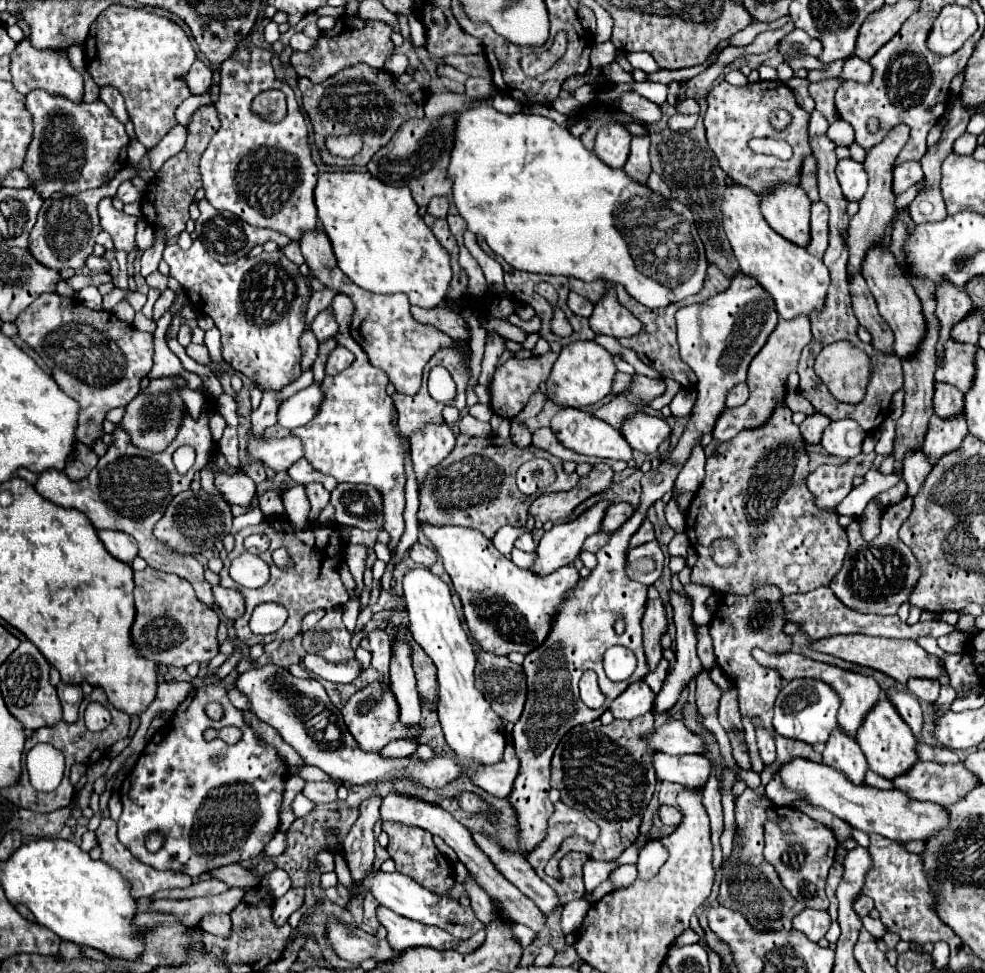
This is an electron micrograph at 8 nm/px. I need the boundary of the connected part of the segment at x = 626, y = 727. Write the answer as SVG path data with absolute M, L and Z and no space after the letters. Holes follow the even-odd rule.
M646 713L632 721L614 719L606 727L600 721L592 721L588 725L574 727L570 733L562 737L560 745L556 747L552 759L552 787L562 793L562 799L554 803L556 811L548 821L548 837L526 859L532 863L538 877L546 879L546 883L552 889L556 889L562 905L584 897L586 889L582 881L582 865L586 863L588 857L614 861L622 855L626 847L630 847L638 839L642 815L652 799L656 785L656 775L652 769L654 749L642 741L646 733L652 733L652 727L654 727L652 713ZM570 835L580 835L580 837L570 839L570 847L566 849L568 855L560 859L560 873L564 879L556 881L552 877L546 877L544 873L546 861L558 851L560 843ZM570 851L582 851L582 853L570 853Z

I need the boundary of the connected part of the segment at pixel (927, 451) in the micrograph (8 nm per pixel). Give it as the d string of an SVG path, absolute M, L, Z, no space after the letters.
M935 414L930 418L930 427L924 437L924 455L930 465L936 465L944 455L960 449L968 433L965 415L940 419Z

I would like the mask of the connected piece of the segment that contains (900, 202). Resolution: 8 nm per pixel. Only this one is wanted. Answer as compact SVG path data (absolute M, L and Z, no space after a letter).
M913 185L905 191L904 193L898 195L895 200L895 209L896 210L901 210L904 207L908 207L911 202L915 199L916 195L918 193L918 185Z

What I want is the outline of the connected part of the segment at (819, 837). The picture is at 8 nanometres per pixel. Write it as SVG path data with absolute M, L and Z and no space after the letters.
M768 807L764 821L764 839L766 839L764 857L770 865L774 865L784 887L792 893L792 897L802 901L806 907L828 909L824 887L838 847L834 833L826 825L812 821L808 815L794 807L772 807L772 809Z

